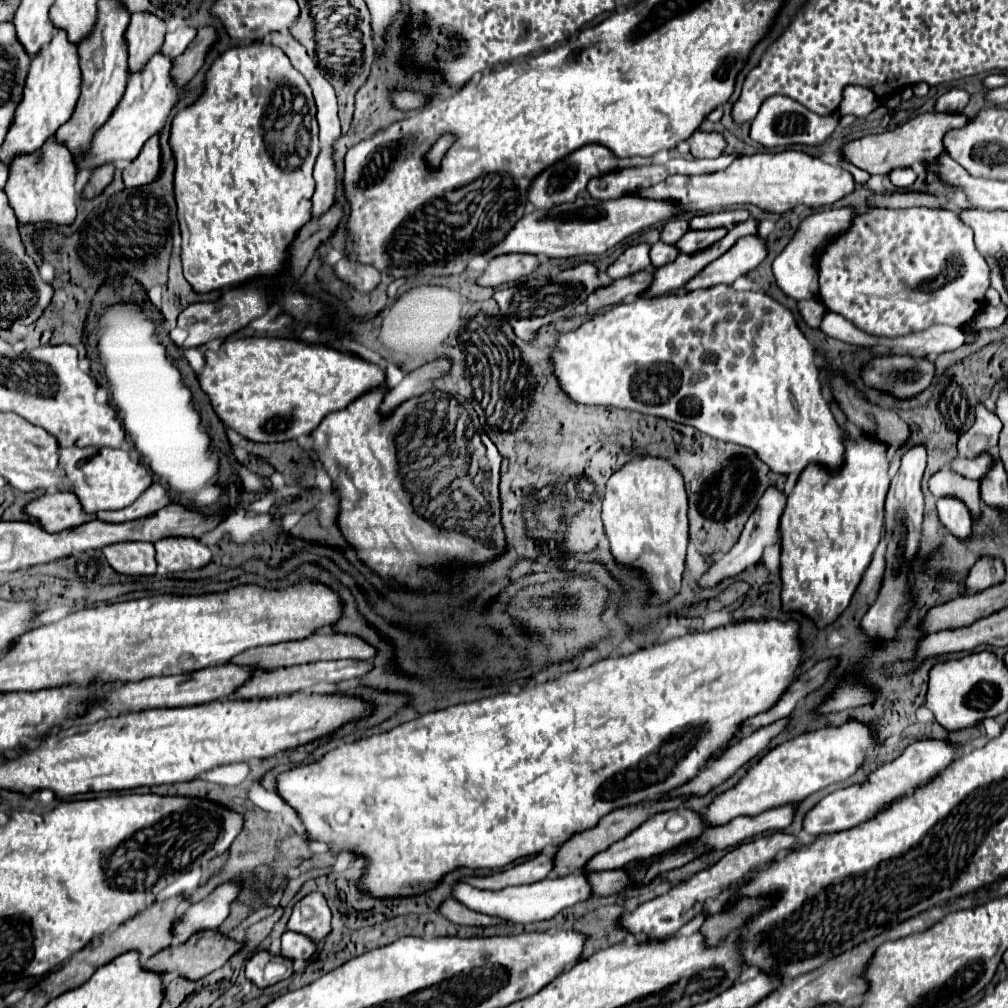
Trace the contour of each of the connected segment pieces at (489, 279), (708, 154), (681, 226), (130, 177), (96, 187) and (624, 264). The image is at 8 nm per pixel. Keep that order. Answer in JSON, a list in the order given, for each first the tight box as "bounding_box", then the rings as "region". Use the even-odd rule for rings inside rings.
[{"bounding_box":[478,253,540,287],"region":[[[528,253],[498,255],[490,261],[488,269],[478,279],[478,283],[484,287],[498,287],[498,285],[516,281],[520,277],[526,277],[538,267],[540,267],[540,261],[536,255],[528,255]]]},{"bounding_box":[688,129,726,159],"region":[[[698,129],[688,139],[688,145],[690,145],[692,157],[696,157],[696,159],[704,159],[704,157],[714,159],[724,151],[726,141],[720,133],[710,133],[710,131],[700,131]]]},{"bounding_box":[660,217,690,245],"region":[[[684,217],[670,219],[670,221],[664,225],[660,239],[662,239],[664,243],[668,243],[668,245],[674,245],[688,229],[690,229],[690,227],[688,227],[688,221],[686,221]]]},{"bounding_box":[122,137,160,189],"region":[[[150,137],[138,157],[130,161],[130,165],[122,171],[124,185],[128,189],[146,185],[148,181],[154,181],[160,169],[160,147],[158,147],[158,137]]]},{"bounding_box":[84,165,114,197],"region":[[[102,165],[100,169],[92,171],[92,177],[84,187],[84,197],[98,195],[112,181],[112,175],[114,175],[114,165]]]},{"bounding_box":[608,243,652,279],"region":[[[640,243],[640,245],[634,245],[634,247],[628,247],[608,269],[608,277],[610,279],[622,279],[622,277],[628,277],[628,275],[634,275],[638,271],[644,271],[648,267],[652,267],[650,263],[650,257],[648,257],[648,251],[650,251],[650,245],[648,243]]]}]

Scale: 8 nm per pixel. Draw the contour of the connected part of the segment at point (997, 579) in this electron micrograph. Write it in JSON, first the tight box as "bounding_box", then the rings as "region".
{"bounding_box":[964,559,1006,593],"region":[[[980,559],[968,573],[968,579],[964,583],[968,593],[980,593],[988,587],[1000,585],[1006,579],[1004,565],[1000,559]]]}

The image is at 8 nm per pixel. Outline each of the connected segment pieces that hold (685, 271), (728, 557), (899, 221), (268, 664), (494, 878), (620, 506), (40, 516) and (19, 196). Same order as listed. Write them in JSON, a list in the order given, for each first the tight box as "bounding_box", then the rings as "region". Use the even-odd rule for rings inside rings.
[{"bounding_box":[642,219,758,297],"region":[[[748,219],[744,223],[734,225],[724,239],[716,241],[714,245],[710,245],[708,249],[700,251],[700,253],[692,253],[692,255],[678,255],[676,261],[666,263],[662,267],[654,269],[654,279],[650,283],[650,287],[642,293],[642,297],[658,297],[658,295],[668,295],[672,291],[682,289],[692,277],[696,277],[706,265],[710,265],[714,259],[718,259],[720,255],[724,255],[732,243],[736,243],[740,237],[744,235],[752,235],[758,229],[758,223],[754,219]]]},{"bounding_box":[700,485,786,585],"region":[[[770,485],[770,487],[766,489],[766,493],[762,495],[762,499],[758,501],[758,507],[756,507],[754,513],[750,515],[748,523],[744,525],[744,531],[742,531],[738,543],[736,543],[724,557],[720,557],[720,559],[710,567],[710,571],[702,577],[700,583],[702,583],[702,585],[716,585],[716,583],[722,581],[724,577],[734,577],[734,575],[738,575],[740,571],[744,571],[746,567],[758,563],[760,557],[762,557],[762,551],[764,551],[768,545],[774,545],[774,543],[780,541],[780,531],[778,531],[780,525],[778,525],[778,521],[780,521],[780,515],[782,515],[782,511],[784,511],[784,505],[786,505],[786,493],[780,491],[776,485]]]},{"bounding_box":[818,207,990,337],"region":[[[930,207],[872,209],[858,215],[852,229],[822,253],[818,269],[822,303],[858,329],[880,337],[902,337],[938,323],[964,327],[984,305],[984,293],[990,285],[990,269],[974,247],[972,229],[958,221],[956,213]]]},{"bounding_box":[232,633,378,669],"region":[[[316,633],[312,637],[306,637],[304,641],[288,641],[280,645],[268,645],[260,649],[250,649],[248,653],[240,653],[240,657],[234,657],[232,661],[238,661],[238,665],[264,665],[264,669],[276,669],[286,665],[300,665],[300,663],[314,663],[314,661],[330,661],[330,659],[374,659],[378,649],[364,641],[358,635],[350,633]]]},{"bounding_box":[462,853,552,889],"region":[[[538,853],[536,857],[518,865],[510,865],[500,873],[492,873],[484,877],[468,875],[462,881],[478,889],[504,889],[508,885],[526,885],[526,883],[540,881],[550,875],[550,869],[552,869],[552,855]]]},{"bounding_box":[602,455,688,601],"region":[[[640,455],[618,471],[606,483],[602,521],[610,541],[612,555],[624,565],[632,565],[650,581],[656,601],[666,601],[680,591],[688,545],[688,493],[682,473],[666,457]]]},{"bounding_box":[26,493,94,533],"region":[[[46,493],[44,497],[28,503],[26,513],[38,519],[38,523],[44,525],[48,533],[58,533],[94,519],[94,515],[84,511],[74,493]]]},{"bounding_box":[6,135,76,225],"region":[[[52,135],[42,149],[34,153],[22,153],[12,157],[8,181],[6,181],[6,195],[8,203],[14,209],[20,223],[52,223],[52,225],[70,225],[76,217],[76,167],[68,147]]]}]

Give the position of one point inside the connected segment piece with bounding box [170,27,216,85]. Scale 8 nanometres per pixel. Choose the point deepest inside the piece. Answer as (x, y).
(185, 67)

